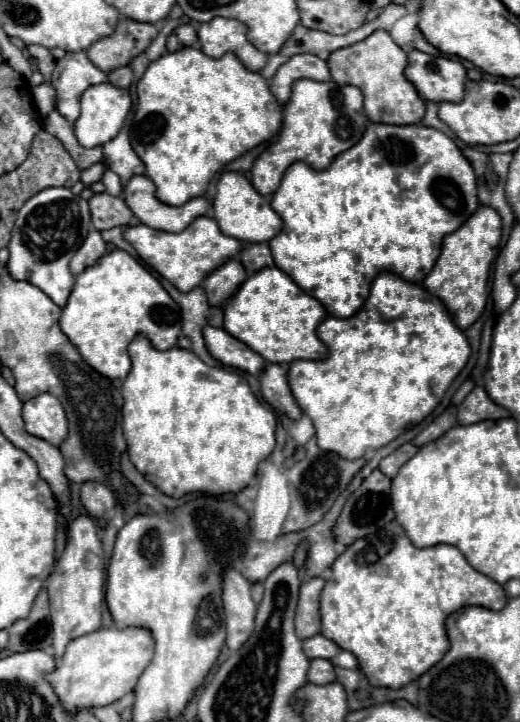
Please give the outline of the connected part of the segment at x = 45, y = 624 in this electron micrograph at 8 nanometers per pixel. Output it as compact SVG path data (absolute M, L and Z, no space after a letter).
M45 589L39 591L29 617L15 621L7 631L9 631L7 649L11 653L51 647L51 615Z

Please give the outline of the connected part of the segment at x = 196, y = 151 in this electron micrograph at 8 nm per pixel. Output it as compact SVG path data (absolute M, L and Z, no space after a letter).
M183 47L175 53L167 53L163 55L161 59L153 61L145 75L141 77L141 81L137 83L137 109L135 109L135 115L133 115L133 125L131 125L131 147L133 151L137 153L137 157L145 163L145 175L155 183L157 191L157 199L167 203L167 205L183 205L187 203L189 199L195 199L195 197L203 197L205 191L207 191L207 185L211 183L213 175L223 167L227 165L229 161L241 157L243 153L255 149L257 145L273 139L277 133L279 133L279 127L281 127L281 105L277 103L277 99L273 99L271 91L269 91L269 85L267 81L259 75L259 73L253 73L249 69L245 69L241 65L241 61L233 55L233 53L227 53L223 55L221 59L213 59L213 57L207 57L203 51L195 49L195 47Z

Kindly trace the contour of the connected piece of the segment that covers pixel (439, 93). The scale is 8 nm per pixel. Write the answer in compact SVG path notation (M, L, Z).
M411 51L407 57L405 79L415 85L421 99L435 103L459 103L463 99L467 71L459 61L421 51Z

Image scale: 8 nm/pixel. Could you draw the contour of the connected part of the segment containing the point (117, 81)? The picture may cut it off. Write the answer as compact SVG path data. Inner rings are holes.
M123 65L123 67L117 67L109 73L109 81L117 87L129 87L131 81L133 81L133 69L131 65Z

